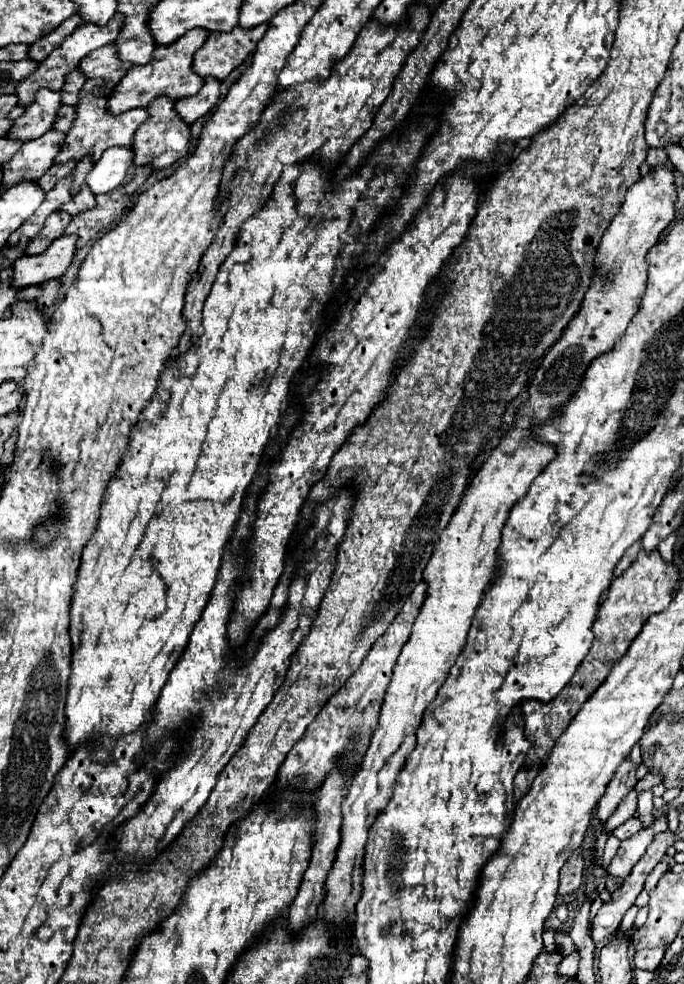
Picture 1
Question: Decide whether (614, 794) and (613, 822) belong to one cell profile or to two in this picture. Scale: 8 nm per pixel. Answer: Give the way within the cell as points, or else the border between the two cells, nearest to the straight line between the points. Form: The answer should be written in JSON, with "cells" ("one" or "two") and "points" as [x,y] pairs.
{"cells":"two","points":[[603,824],[617,811],[622,799],[633,790]]}

